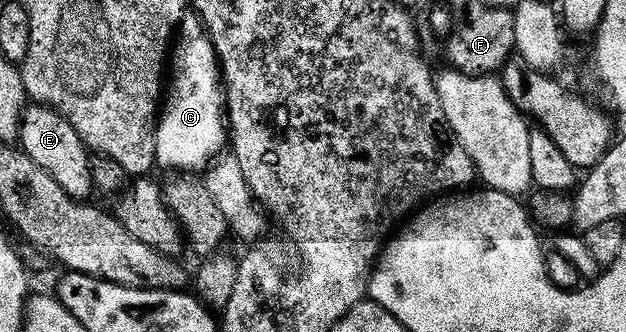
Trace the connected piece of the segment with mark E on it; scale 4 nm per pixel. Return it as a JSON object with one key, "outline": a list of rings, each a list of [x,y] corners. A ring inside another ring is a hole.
{"outline":[[[28,103],[23,109],[23,120],[19,123],[17,144],[25,155],[41,166],[41,170],[45,170],[45,174],[49,174],[49,178],[53,178],[53,182],[57,182],[57,186],[61,186],[61,190],[65,190],[65,194],[69,194],[69,198],[86,201],[90,197],[87,195],[92,194],[93,185],[89,150],[81,142],[77,130],[73,130],[61,114],[44,104]]]}

